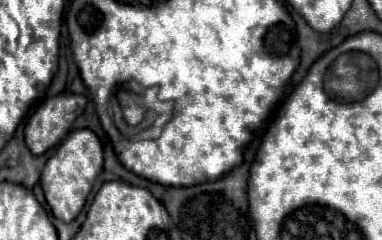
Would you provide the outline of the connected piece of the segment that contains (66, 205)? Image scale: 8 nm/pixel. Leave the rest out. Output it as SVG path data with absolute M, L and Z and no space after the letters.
M91 129L71 131L65 137L65 141L57 147L53 157L47 161L40 178L45 199L47 199L51 211L57 219L69 223L81 213L81 209L83 209L83 205L91 193L93 181L95 181L97 173L103 168L103 155L102 144L99 143L97 135Z

